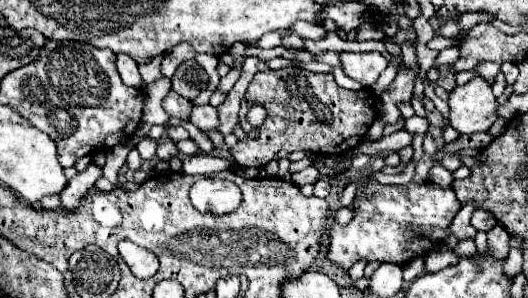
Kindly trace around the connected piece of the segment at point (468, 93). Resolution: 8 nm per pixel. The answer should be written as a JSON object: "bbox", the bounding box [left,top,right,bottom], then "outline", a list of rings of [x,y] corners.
{"bbox":[448,77,496,135],"outline":[[[474,77],[466,85],[450,91],[448,97],[450,107],[450,127],[454,127],[460,135],[488,131],[496,121],[496,97],[492,95],[492,87],[482,79]]]}

